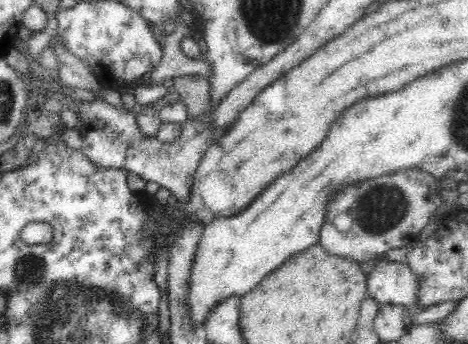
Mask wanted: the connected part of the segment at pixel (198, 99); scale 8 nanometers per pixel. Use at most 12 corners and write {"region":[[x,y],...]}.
{"region":[[201,75],[172,78],[187,118],[204,117],[209,81]]}

